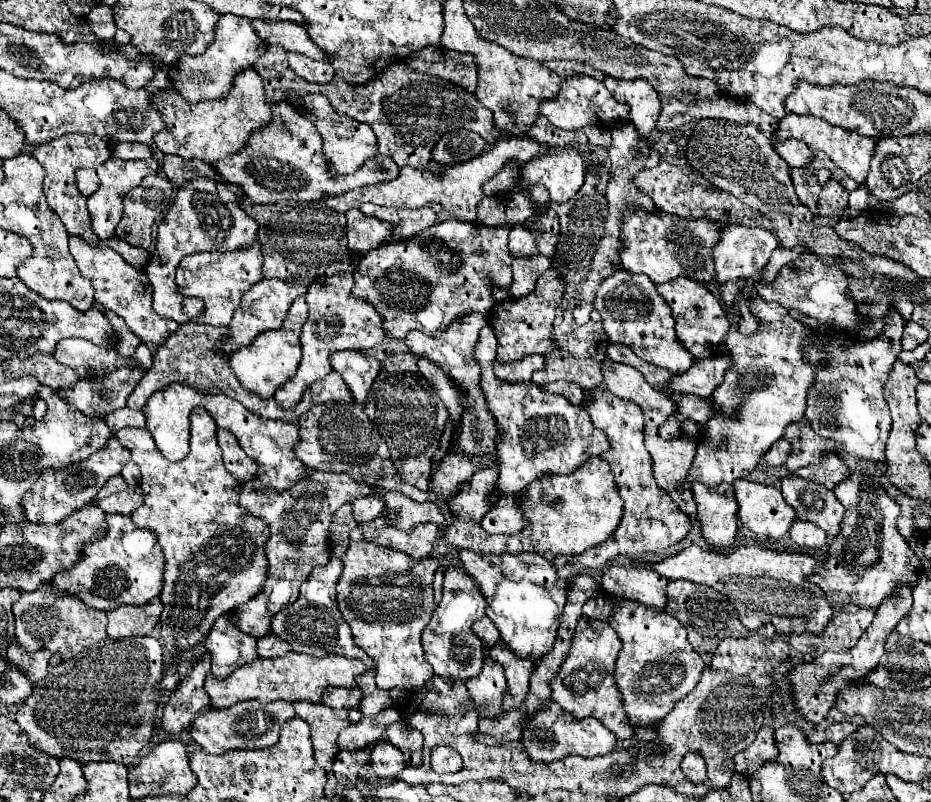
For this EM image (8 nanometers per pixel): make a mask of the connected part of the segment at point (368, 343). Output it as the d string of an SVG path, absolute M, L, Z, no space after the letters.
M336 273L332 277L322 277L316 279L308 293L306 293L306 303L308 303L308 321L302 327L302 335L300 335L300 343L302 343L302 361L298 365L298 371L274 393L274 401L278 407L282 409L292 409L298 405L298 401L302 399L304 391L324 379L326 375L332 373L330 367L330 355L340 351L340 349L370 349L376 347L378 343L382 343L384 335L382 335L382 319L378 317L378 313L374 311L374 307L370 307L370 303L362 301L362 299L354 299L350 295L352 289L352 273Z

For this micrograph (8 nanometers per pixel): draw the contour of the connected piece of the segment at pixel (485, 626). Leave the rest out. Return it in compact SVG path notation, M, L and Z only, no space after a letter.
M482 617L480 621L476 621L476 623L472 625L472 631L474 631L484 643L488 643L490 647L500 641L500 633L498 633L496 625L494 625L490 619L486 619L486 617Z

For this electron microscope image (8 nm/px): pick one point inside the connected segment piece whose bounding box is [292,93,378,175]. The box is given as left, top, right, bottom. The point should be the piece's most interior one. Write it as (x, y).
(348, 144)

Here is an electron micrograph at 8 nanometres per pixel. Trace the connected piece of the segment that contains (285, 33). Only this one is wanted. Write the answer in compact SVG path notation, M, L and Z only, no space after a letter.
M252 19L254 33L268 45L280 45L286 51L296 51L304 53L312 59L324 59L322 49L318 49L310 37L306 35L306 29L296 23L286 23L286 21L262 21L262 19Z

